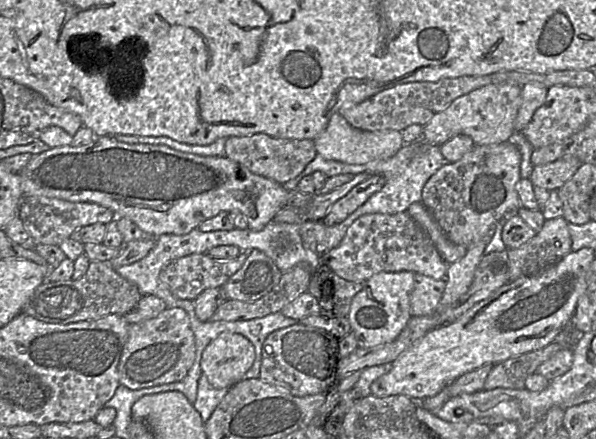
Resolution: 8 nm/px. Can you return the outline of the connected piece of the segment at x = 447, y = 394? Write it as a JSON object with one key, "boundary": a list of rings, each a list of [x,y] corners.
{"boundary":[[[485,364],[461,375],[437,395],[422,399],[422,407],[428,411],[434,411],[441,408],[452,397],[464,393],[474,393],[484,389],[484,383],[493,366],[493,364]]]}

